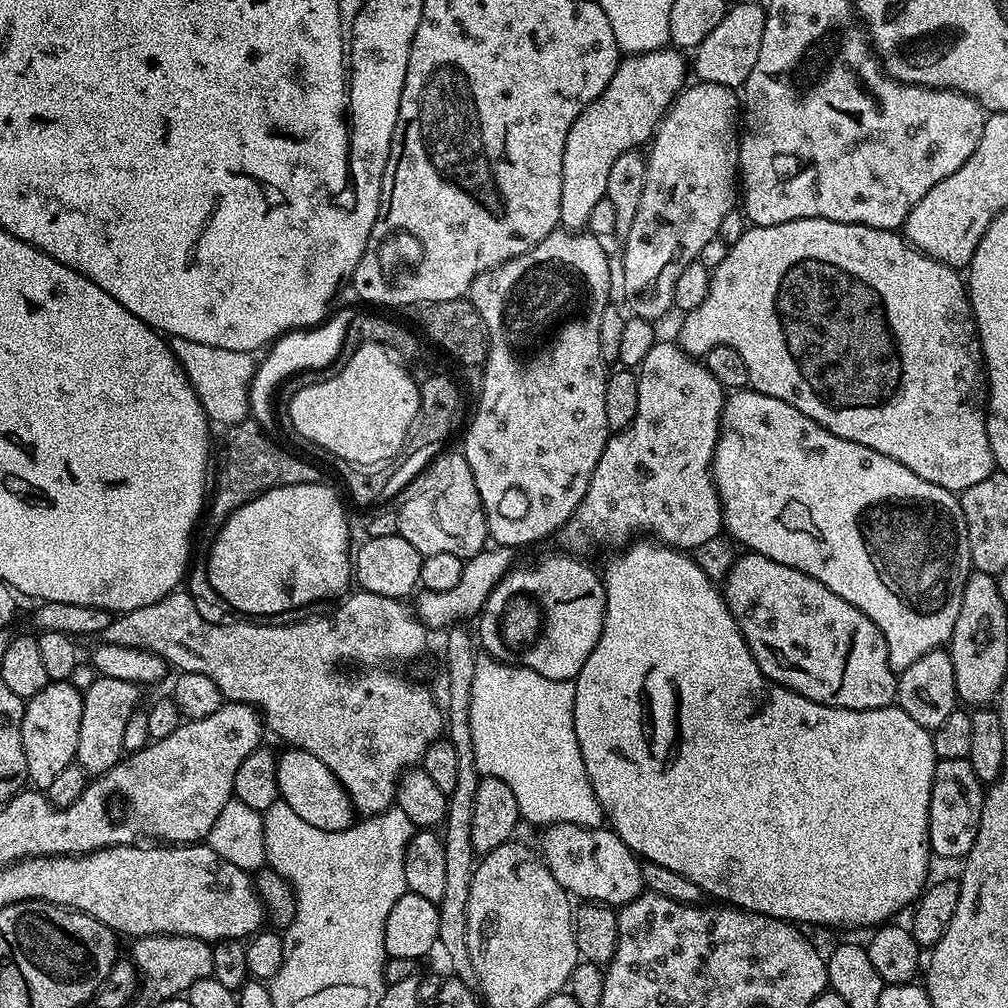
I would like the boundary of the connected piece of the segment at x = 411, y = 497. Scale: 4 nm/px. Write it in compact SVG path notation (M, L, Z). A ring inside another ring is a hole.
M456 450L456 452L444 452L441 456L436 456L429 462L428 468L421 467L415 477L413 477L411 483L403 489L402 497L404 501L401 502L400 508L396 512L398 518L398 526L396 527L398 535L402 538L406 538L406 542L410 542L410 546L414 546L414 550L420 552L421 557L429 556L430 554L454 554L461 558L471 558L478 555L479 552L483 552L486 545L489 543L490 537L488 535L488 523L486 522L486 514L484 513L484 507L482 506L482 498L478 494L478 488L474 486L474 476L470 470L470 466L466 462L463 451Z

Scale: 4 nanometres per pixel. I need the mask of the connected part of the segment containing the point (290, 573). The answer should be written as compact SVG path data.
M317 482L315 484L287 484L281 488L264 492L253 500L246 501L241 508L234 510L230 514L230 518L226 518L226 522L220 527L220 531L215 533L213 540L216 541L213 542L212 549L208 552L208 561L206 561L210 586L214 586L214 590L225 605L228 603L236 612L245 612L248 615L245 617L248 618L276 616L280 612L303 609L303 604L316 604L319 600L328 600L331 596L336 595L336 597L339 597L341 594L349 591L348 583L351 585L354 580L354 556L350 548L348 552L348 520L344 517L344 508L340 505L340 500L336 497L335 490L327 488L324 482Z

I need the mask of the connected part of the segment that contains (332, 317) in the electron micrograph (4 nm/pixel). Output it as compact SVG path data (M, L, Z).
M342 308L336 314L331 313L324 321L312 329L296 329L273 341L263 358L257 363L256 372L252 376L249 392L249 413L259 422L264 432L275 433L272 396L275 397L280 384L294 373L308 369L322 369L339 356L345 340L347 328L356 317L357 311L352 308Z

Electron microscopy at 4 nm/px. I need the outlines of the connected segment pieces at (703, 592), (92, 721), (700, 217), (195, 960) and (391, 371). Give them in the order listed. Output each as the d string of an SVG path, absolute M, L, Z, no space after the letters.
M640 538L629 543L605 568L602 568L602 579L606 590L606 610L604 611L604 625L602 634L598 638L598 646L586 658L586 666L575 678L576 689L574 690L574 734L578 734L578 750L582 750L582 762L586 762L586 774L594 786L594 794L602 806L607 823L613 832L620 836L622 842L636 854L641 861L649 860L658 866L666 866L666 870L674 870L674 874L682 874L690 882L700 887L704 894L709 897L717 896L717 901L725 905L739 908L745 912L756 912L760 916L772 916L776 920L787 920L797 926L804 924L825 924L828 928L868 928L879 926L891 921L895 912L900 912L904 907L907 909L924 891L929 883L928 860L930 861L930 849L928 846L928 811L930 810L930 790L934 782L934 770L938 759L934 746L932 745L932 734L929 729L918 726L906 710L898 706L886 708L871 708L870 710L850 710L849 708L831 708L825 704L814 702L770 678L766 678L760 672L758 662L750 650L750 646L744 640L742 630L738 622L732 617L732 611L724 600L724 593L710 579L701 564L687 551L679 548L670 548L666 544L657 542L652 538Z
M97 675L96 681L82 695L82 722L78 730L78 746L76 747L75 763L83 766L89 777L95 778L106 774L114 765L119 764L125 755L123 735L132 715L141 707L141 685L130 682L118 682L118 678L106 678Z
M693 83L691 86L685 87L680 95L672 101L672 107L664 114L663 120L660 121L651 141L650 149L646 159L648 169L646 170L646 190L642 190L642 202L638 206L638 215L634 217L634 226L630 226L630 234L623 237L624 244L624 296L628 299L631 315L641 316L643 320L653 322L659 321L659 316L664 316L668 312L668 308L673 307L672 299L674 298L674 286L678 282L678 274L682 274L682 270L686 270L686 266L693 263L699 257L702 246L706 246L706 242L717 239L720 235L720 227L722 226L722 218L726 218L726 214L733 211L738 204L738 169L740 166L740 137L738 135L738 96L735 91L726 86L718 86L717 84Z
M141 936L133 939L131 963L136 965L138 973L139 999L159 1002L169 1000L171 996L184 996L188 988L202 978L212 974L212 944L207 940L190 938L189 936Z
M379 342L360 345L340 374L326 382L318 382L318 386L306 386L298 390L298 394L287 401L286 408L292 419L293 430L302 439L313 440L318 447L325 448L332 458L344 460L353 466L380 466L385 462L395 461L420 414L418 380L399 362L401 363Z

